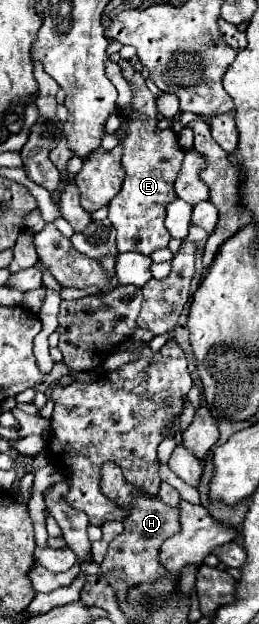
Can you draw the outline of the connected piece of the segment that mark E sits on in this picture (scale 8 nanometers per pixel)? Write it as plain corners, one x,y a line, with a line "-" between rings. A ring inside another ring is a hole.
136,71
132,77
132,101
128,109
122,109
122,117
124,123
120,123
120,129
126,131
126,135
120,139
122,143
122,167
126,171
124,183
120,193
108,203
108,219
112,221
112,225
116,227
118,235
116,235
116,247
120,253
124,251
138,251
142,255
150,255
156,249
168,247
170,241
170,233
164,227
164,217
166,217
166,207
174,201
174,179
182,167
182,159
184,159
184,149
178,145
178,135
172,129
158,129
158,111
156,111
156,99
150,93
150,89
144,83
144,77

